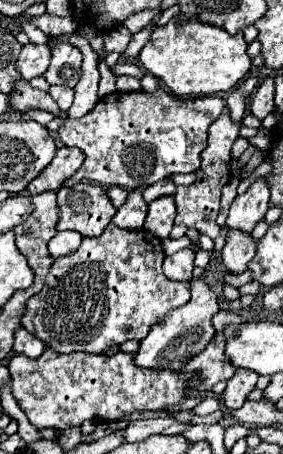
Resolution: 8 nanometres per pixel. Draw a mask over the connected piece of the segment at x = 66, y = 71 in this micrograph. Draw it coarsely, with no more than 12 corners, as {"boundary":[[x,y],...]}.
{"boundary":[[53,48],[45,78],[51,86],[75,88],[81,78],[81,52]]}

